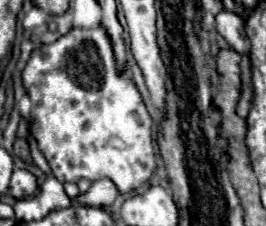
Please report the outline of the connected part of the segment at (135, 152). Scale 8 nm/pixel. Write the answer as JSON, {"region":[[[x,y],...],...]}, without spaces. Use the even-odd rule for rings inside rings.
{"region":[[[72,28],[52,44],[42,44],[30,54],[30,60],[22,72],[22,84],[30,96],[32,110],[28,116],[30,134],[36,138],[38,150],[48,160],[52,174],[60,182],[78,182],[86,178],[90,182],[110,178],[120,194],[128,194],[148,184],[156,156],[152,148],[152,118],[144,106],[144,100],[128,72],[118,72],[112,42],[106,28]]]}

